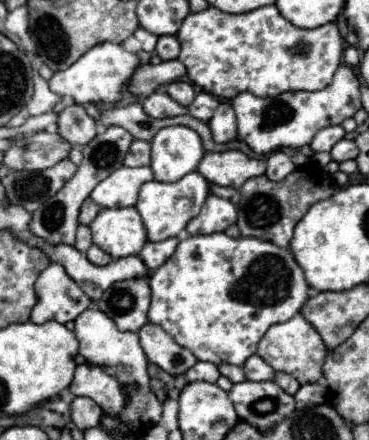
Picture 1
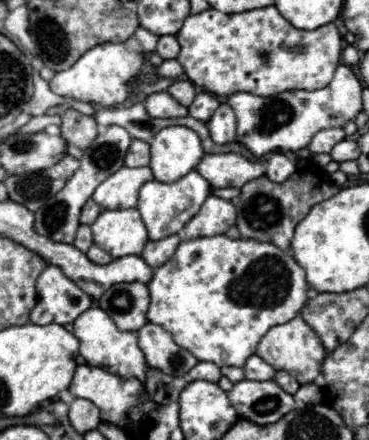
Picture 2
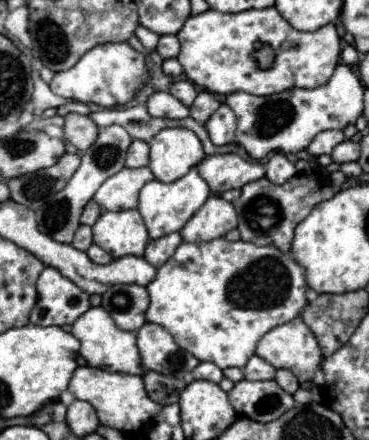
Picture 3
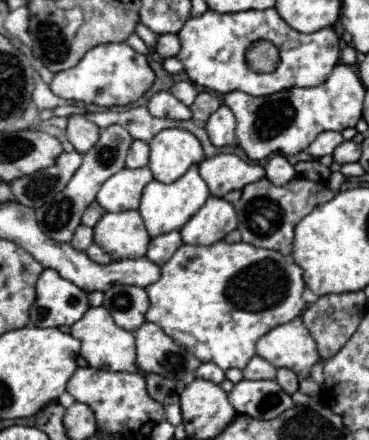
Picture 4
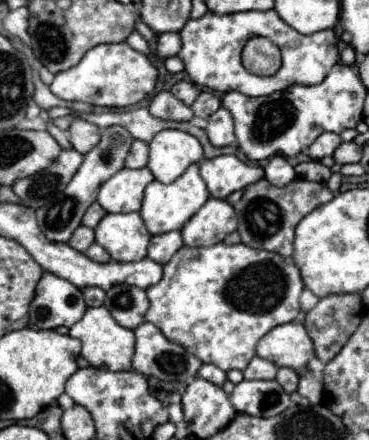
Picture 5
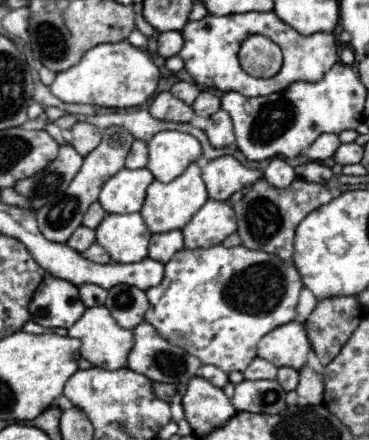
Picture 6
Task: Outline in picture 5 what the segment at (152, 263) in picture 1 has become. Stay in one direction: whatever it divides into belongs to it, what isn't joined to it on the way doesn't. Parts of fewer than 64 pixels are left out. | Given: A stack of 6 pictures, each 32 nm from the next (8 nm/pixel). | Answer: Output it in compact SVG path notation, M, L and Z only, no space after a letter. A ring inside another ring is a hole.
M178 230L152 236L150 246L148 246L148 258L158 264L166 264L176 254L176 248L182 248L182 246L184 242Z

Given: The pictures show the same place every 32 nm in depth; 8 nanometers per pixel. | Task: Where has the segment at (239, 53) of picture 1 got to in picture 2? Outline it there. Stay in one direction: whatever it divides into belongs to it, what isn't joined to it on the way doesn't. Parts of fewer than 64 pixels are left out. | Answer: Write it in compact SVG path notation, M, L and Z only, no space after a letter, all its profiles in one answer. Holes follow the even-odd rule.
M266 6L258 10L248 10L240 14L224 14L220 10L208 8L200 14L190 14L184 26L176 34L182 50L178 62L186 68L192 84L204 88L216 96L232 96L236 92L250 92L256 96L276 96L286 90L318 90L330 84L336 66L342 58L342 38L334 24L324 24L316 30L294 28L276 6Z

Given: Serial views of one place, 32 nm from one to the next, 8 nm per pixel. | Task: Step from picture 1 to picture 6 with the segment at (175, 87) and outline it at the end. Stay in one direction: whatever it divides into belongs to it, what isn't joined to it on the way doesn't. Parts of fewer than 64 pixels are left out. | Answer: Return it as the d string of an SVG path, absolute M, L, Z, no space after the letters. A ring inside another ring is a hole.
M176 82L170 90L176 98L180 98L186 104L192 104L196 100L196 96L200 94L200 88L194 82Z

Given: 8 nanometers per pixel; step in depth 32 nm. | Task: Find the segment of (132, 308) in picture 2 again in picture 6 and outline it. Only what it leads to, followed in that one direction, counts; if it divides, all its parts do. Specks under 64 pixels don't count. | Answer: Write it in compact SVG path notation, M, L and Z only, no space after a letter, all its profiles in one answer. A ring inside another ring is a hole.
M114 286L108 290L108 298L104 306L110 310L112 318L122 328L136 328L148 310L148 298L146 292L134 286Z

